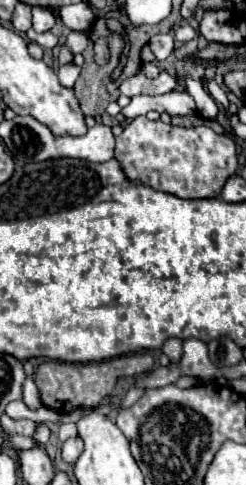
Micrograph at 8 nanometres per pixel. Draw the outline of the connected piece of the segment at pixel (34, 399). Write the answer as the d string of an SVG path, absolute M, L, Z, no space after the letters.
M27 360L23 363L23 368L26 373L26 379L23 383L22 400L30 409L40 409L42 407L42 401L40 401L39 390L34 382L34 367Z

